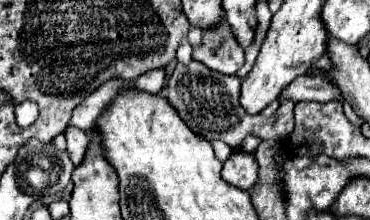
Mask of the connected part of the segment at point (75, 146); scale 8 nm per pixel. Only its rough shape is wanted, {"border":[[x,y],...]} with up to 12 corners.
{"border":[[71,126],[65,128],[67,152],[79,166],[85,156],[89,136]]}

